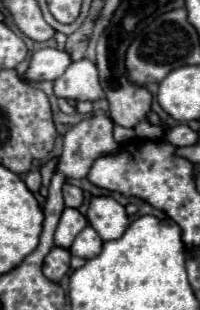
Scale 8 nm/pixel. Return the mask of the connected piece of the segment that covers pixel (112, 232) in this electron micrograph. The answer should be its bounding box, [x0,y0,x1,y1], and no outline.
[88,196,130,242]

